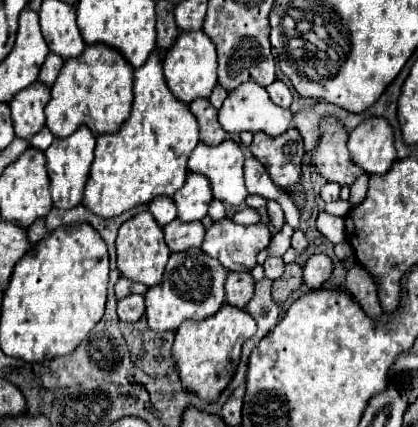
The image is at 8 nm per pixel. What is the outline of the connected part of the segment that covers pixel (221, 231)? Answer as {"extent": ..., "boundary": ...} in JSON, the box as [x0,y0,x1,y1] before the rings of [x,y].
{"extent":[202,219,272,271],"boundary":[[[222,219],[206,231],[202,251],[218,259],[228,271],[250,271],[256,265],[256,255],[270,241],[272,235],[264,223],[244,227]]]}

